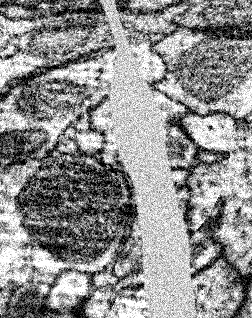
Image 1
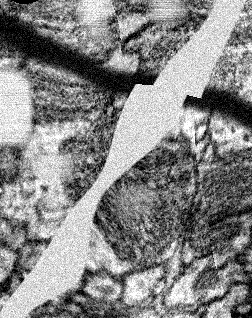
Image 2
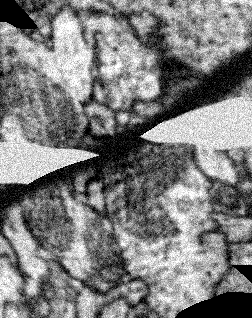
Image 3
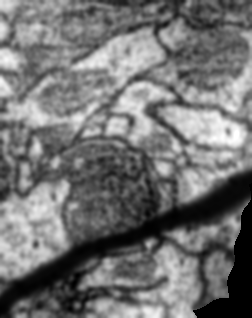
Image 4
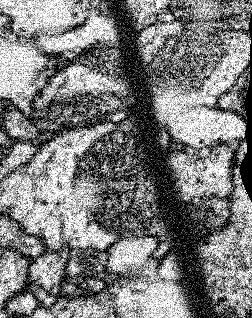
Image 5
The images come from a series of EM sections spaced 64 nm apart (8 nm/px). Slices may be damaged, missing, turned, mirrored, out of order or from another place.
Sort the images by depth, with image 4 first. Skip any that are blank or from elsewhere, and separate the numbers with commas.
4, 1, 3, 5, 2

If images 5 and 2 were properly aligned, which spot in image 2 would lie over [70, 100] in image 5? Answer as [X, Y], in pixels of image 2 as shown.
[37, 83]

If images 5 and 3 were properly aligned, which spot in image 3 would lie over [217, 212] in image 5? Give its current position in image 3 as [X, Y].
[150, 22]

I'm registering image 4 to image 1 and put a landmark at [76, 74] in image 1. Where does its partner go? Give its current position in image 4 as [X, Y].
[107, 61]

